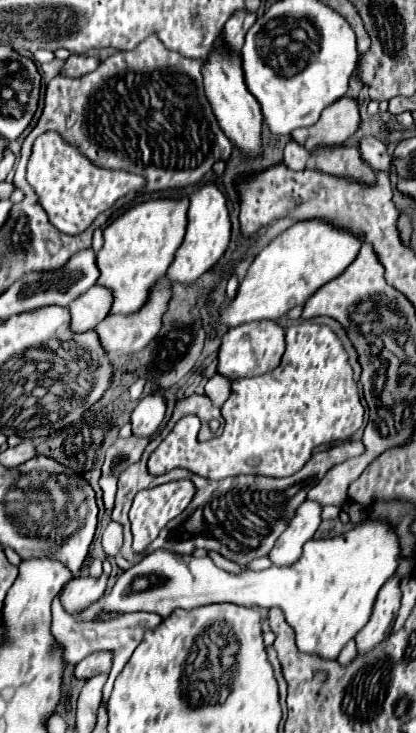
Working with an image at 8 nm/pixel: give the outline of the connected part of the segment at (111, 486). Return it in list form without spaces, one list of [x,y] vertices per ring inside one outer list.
[[[101,475],[99,485],[101,485],[101,491],[103,491],[105,509],[107,509],[107,511],[111,511],[111,509],[113,509],[115,491],[117,491],[117,477],[115,477],[115,475]]]

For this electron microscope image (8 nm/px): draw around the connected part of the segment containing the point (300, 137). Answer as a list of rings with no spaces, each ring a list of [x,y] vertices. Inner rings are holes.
[[[339,99],[333,107],[321,113],[321,119],[309,127],[309,131],[293,131],[291,139],[299,145],[305,145],[309,153],[319,147],[337,147],[343,145],[359,127],[359,105],[355,99]]]

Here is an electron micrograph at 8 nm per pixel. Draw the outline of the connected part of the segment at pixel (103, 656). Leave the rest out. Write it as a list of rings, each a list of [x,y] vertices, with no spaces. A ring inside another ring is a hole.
[[[101,651],[101,653],[87,655],[83,661],[79,661],[75,665],[73,673],[77,679],[89,679],[89,677],[99,675],[99,673],[109,673],[109,653]]]

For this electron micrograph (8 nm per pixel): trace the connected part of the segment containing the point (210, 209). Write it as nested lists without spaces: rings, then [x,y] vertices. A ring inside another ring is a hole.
[[[209,179],[207,183],[203,183],[191,193],[187,233],[185,233],[181,247],[175,253],[171,267],[167,269],[167,277],[171,281],[193,283],[195,279],[201,277],[201,273],[209,271],[221,259],[221,255],[225,253],[229,245],[229,239],[231,239],[231,221],[229,221],[229,211],[227,211],[227,199],[219,191],[217,181]]]

